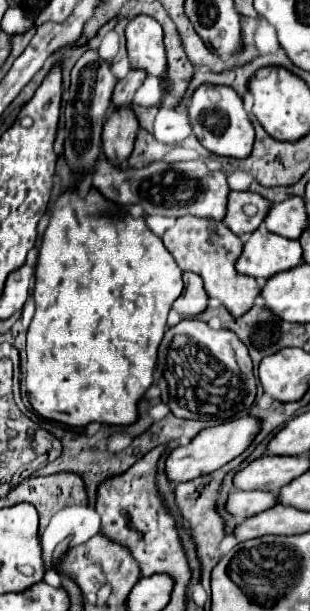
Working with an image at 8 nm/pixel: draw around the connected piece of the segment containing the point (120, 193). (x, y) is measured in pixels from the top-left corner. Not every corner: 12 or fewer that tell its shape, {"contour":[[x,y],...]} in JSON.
{"contour":[[205,161],[117,169],[91,187],[149,215],[223,221],[229,185]]}

